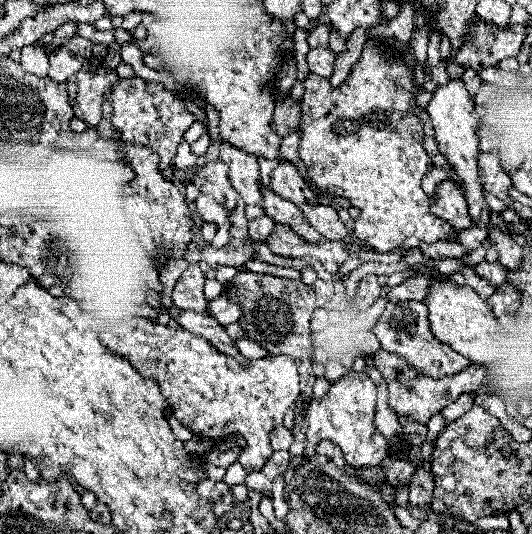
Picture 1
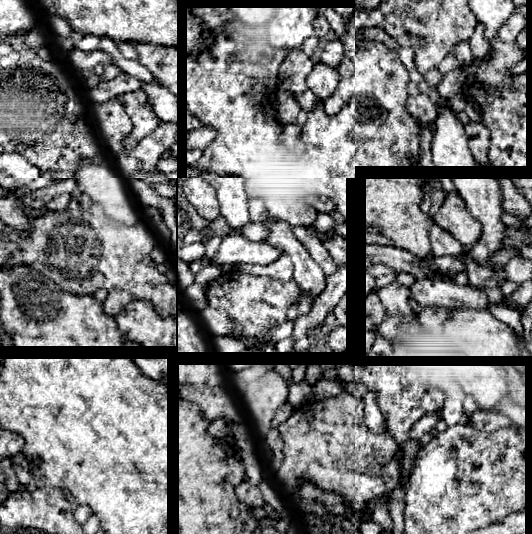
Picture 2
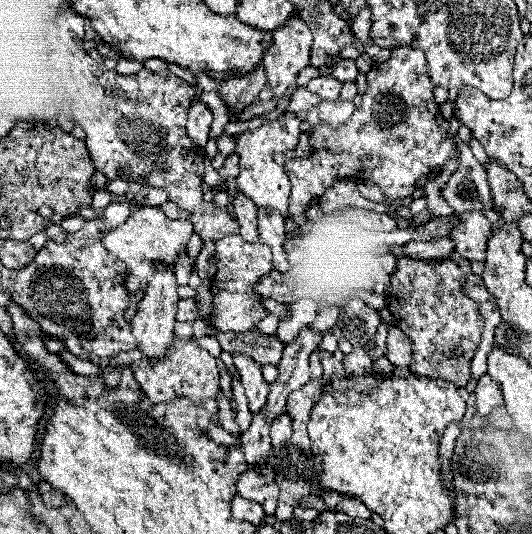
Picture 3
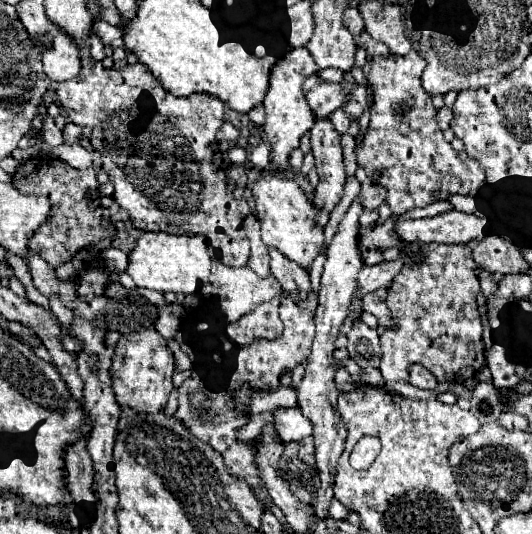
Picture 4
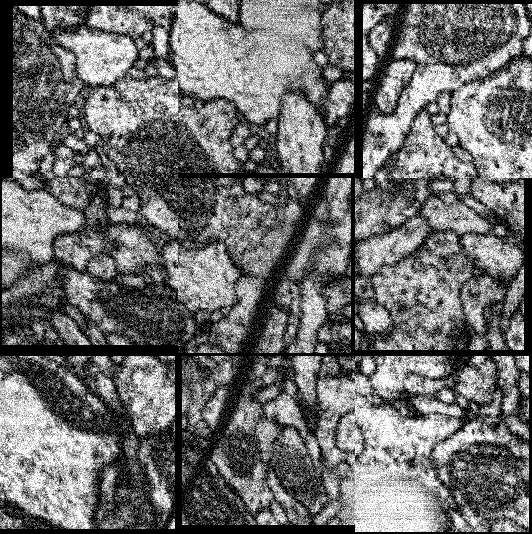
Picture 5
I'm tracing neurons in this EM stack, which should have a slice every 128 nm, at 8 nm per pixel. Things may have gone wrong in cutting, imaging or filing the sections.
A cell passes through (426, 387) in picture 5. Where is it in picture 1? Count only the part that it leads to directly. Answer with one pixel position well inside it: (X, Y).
(370, 290)

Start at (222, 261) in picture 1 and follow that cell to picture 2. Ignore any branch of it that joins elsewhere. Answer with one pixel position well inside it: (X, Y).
(234, 250)

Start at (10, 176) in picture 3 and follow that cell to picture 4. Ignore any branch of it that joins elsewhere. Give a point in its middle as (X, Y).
(78, 224)

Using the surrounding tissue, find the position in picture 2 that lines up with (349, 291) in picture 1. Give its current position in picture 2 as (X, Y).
(326, 292)

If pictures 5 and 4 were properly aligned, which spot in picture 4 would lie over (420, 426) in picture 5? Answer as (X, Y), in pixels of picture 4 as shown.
(435, 434)

